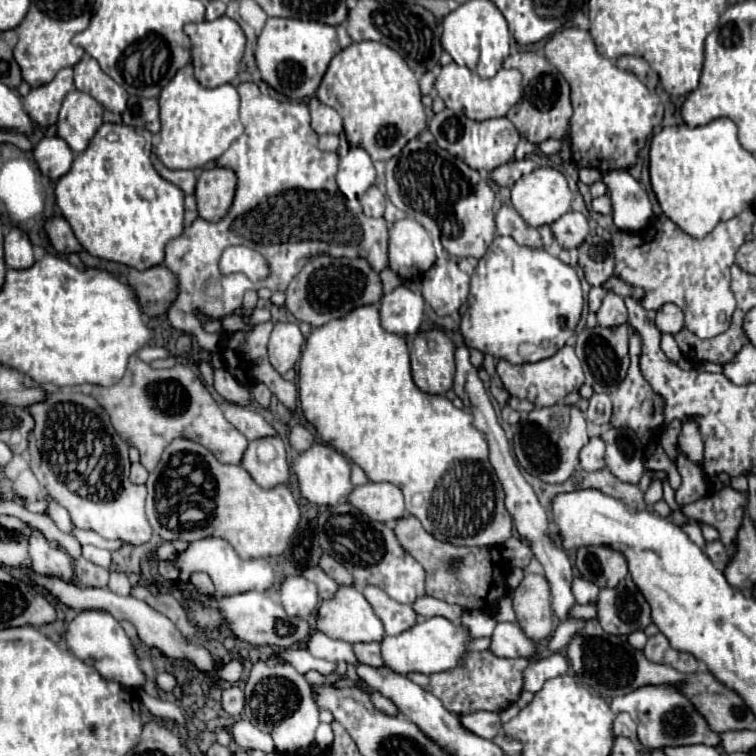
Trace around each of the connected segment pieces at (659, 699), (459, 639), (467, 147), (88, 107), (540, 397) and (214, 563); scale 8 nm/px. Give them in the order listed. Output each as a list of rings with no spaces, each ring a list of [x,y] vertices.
[[[642,686],[632,690],[630,694],[616,696],[610,704],[612,712],[628,712],[638,724],[638,736],[642,746],[658,748],[658,746],[682,746],[682,744],[706,744],[718,746],[718,734],[706,726],[706,720],[674,690],[674,686]]]
[[[436,616],[436,618],[428,618],[424,622],[414,624],[412,628],[408,628],[406,632],[402,632],[398,636],[386,636],[380,642],[380,646],[382,646],[382,660],[396,674],[444,672],[448,668],[458,666],[458,662],[462,660],[462,654],[466,652],[464,644],[468,640],[472,640],[470,634],[458,622],[450,622],[446,618]]]
[[[448,108],[434,114],[434,118],[428,124],[428,130],[432,132],[434,142],[440,148],[448,150],[456,158],[462,158],[462,162],[466,162],[478,172],[492,172],[494,168],[508,164],[514,158],[514,150],[520,140],[516,126],[508,118],[490,118],[484,122],[476,122],[464,116],[462,112],[452,112]]]
[[[72,90],[66,94],[60,118],[58,118],[58,136],[74,150],[82,152],[94,132],[102,126],[104,108],[90,98],[90,94],[82,94],[80,90]]]
[[[564,346],[564,348],[560,348],[558,354],[554,354],[552,358],[546,358],[546,360],[536,362],[536,364],[512,366],[512,364],[506,362],[506,360],[498,360],[496,372],[498,372],[504,388],[510,392],[510,396],[530,400],[530,402],[534,402],[538,408],[562,404],[562,400],[564,400],[566,394],[576,392],[576,390],[584,384],[584,372],[582,372],[580,360],[578,360],[578,356],[576,356],[576,352],[574,352],[572,346]]]
[[[204,538],[204,540],[192,542],[186,552],[178,554],[176,566],[180,568],[182,582],[186,582],[192,572],[206,572],[216,586],[216,594],[236,594],[242,590],[264,592],[274,584],[274,572],[272,572],[268,560],[264,560],[264,558],[244,560],[238,554],[234,554],[234,548],[222,538]]]

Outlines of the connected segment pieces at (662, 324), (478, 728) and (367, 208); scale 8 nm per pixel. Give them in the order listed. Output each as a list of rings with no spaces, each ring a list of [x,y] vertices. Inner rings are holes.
[[[666,304],[658,310],[656,326],[664,334],[678,334],[684,328],[684,312],[676,304]]]
[[[474,712],[474,714],[460,714],[460,724],[480,738],[494,738],[500,730],[500,718],[496,712]]]
[[[372,186],[372,188],[360,198],[360,204],[362,204],[362,208],[364,208],[364,214],[366,214],[366,216],[372,216],[372,218],[382,218],[382,214],[384,214],[384,202],[386,202],[386,198],[384,198],[384,194],[380,192],[380,188],[376,188],[376,186]]]

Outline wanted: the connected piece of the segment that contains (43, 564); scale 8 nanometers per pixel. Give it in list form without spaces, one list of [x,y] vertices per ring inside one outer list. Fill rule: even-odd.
[[[30,528],[28,554],[32,560],[32,570],[38,570],[40,574],[58,574],[62,578],[74,578],[70,554],[62,548],[52,548],[46,536],[36,528]]]

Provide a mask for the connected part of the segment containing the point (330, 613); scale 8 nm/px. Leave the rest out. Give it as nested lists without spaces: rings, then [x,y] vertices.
[[[338,586],[336,594],[328,600],[320,602],[318,608],[318,630],[330,634],[330,638],[338,638],[344,642],[380,642],[384,638],[384,628],[380,618],[374,614],[372,606],[364,598],[364,594],[356,586]]]

